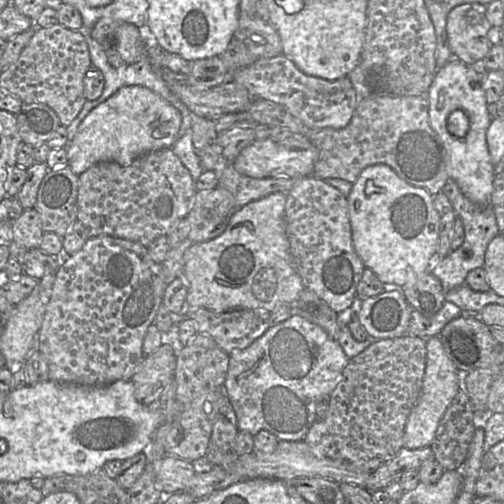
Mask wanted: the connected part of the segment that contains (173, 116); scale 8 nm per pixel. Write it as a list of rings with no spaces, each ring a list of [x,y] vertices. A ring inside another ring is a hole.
[[[121,87],[83,119],[66,148],[68,165],[78,176],[99,162],[128,166],[144,154],[172,148],[178,139],[181,120],[181,113],[149,88]]]

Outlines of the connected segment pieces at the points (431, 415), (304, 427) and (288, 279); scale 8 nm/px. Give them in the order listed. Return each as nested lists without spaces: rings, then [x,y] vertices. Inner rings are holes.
[[[439,335],[426,340],[426,367],[422,389],[417,403],[410,412],[404,431],[404,448],[419,449],[429,447],[433,442],[437,427],[447,407],[456,396],[462,374],[447,356]]]
[[[293,313],[287,320],[272,325],[248,347],[233,351],[229,355],[224,393],[236,413],[238,431],[254,436],[266,430],[279,441],[303,441],[317,420],[317,404],[329,399],[349,359],[377,341],[355,340],[344,323],[340,323],[340,329],[339,339],[335,341],[320,326]]]
[[[276,192],[238,207],[220,236],[193,243],[189,247],[183,258],[183,277],[188,283],[188,309],[203,307],[214,313],[225,313],[234,309],[272,312],[281,304],[292,304],[298,300],[305,287],[290,253],[285,223],[286,199],[286,193]]]

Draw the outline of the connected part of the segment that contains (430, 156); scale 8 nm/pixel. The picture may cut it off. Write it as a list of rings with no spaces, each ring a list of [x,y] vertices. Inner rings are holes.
[[[370,95],[358,101],[347,126],[311,129],[306,136],[318,151],[311,176],[339,178],[354,183],[362,170],[386,164],[408,184],[426,189],[432,196],[450,180],[443,143],[429,124],[427,96]]]

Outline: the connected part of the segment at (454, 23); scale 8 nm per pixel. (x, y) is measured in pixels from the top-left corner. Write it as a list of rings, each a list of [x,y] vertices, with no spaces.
[[[466,3],[454,7],[447,14],[447,37],[453,56],[466,65],[483,60],[492,47],[488,35],[491,27],[487,5]]]

